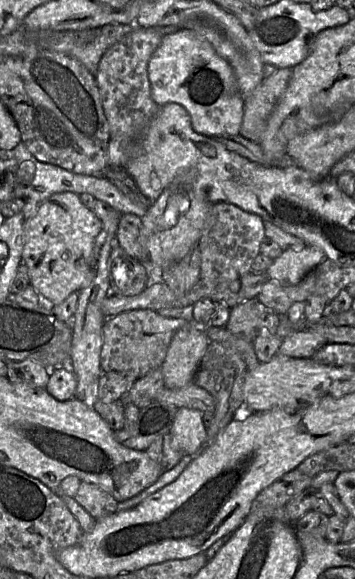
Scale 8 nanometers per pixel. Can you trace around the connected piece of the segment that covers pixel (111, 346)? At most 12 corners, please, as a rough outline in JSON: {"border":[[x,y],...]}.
{"border":[[152,309],[107,318],[102,372],[161,366],[174,334],[207,326]]}

